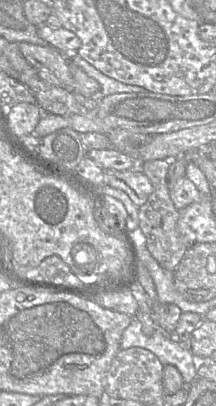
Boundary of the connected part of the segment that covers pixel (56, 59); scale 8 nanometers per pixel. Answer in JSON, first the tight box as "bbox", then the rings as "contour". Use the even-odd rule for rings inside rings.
{"bbox":[17,42,73,90],"contour":[[[27,42],[17,44],[25,59],[35,69],[46,69],[55,74],[62,82],[62,86],[72,90],[73,77],[70,72],[66,55],[53,46],[40,46]]]}

